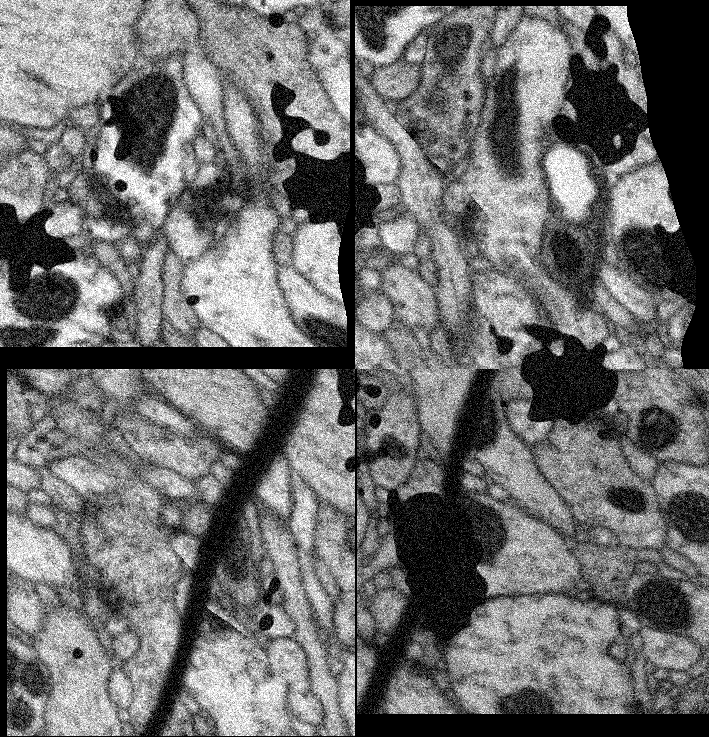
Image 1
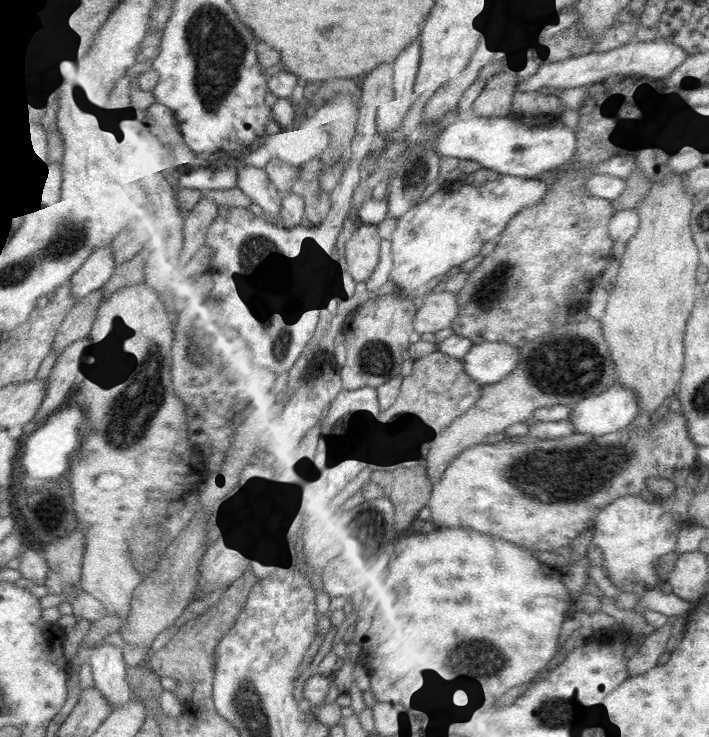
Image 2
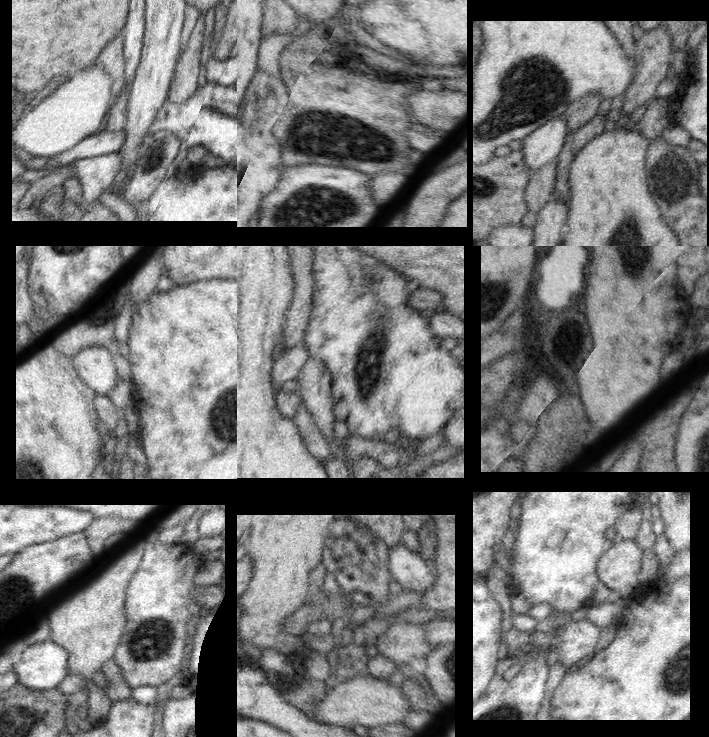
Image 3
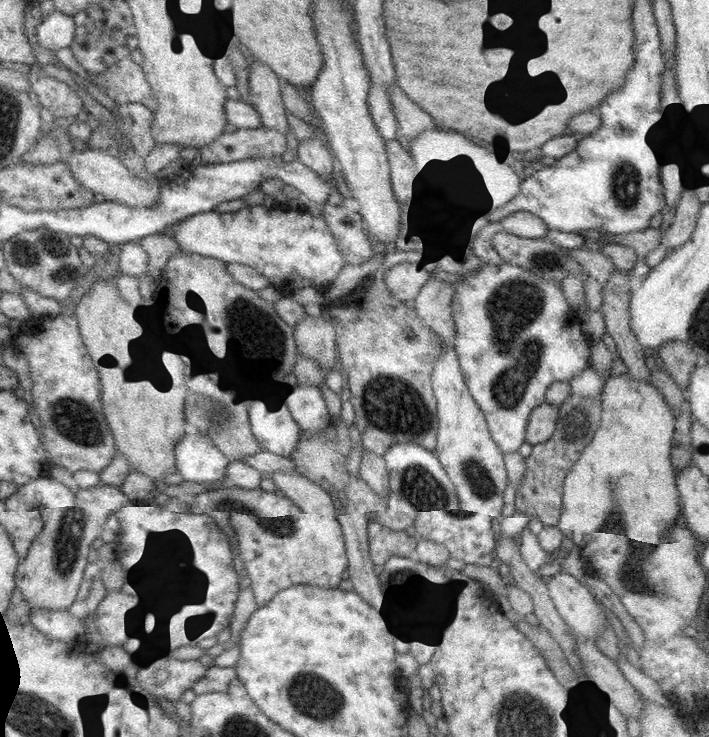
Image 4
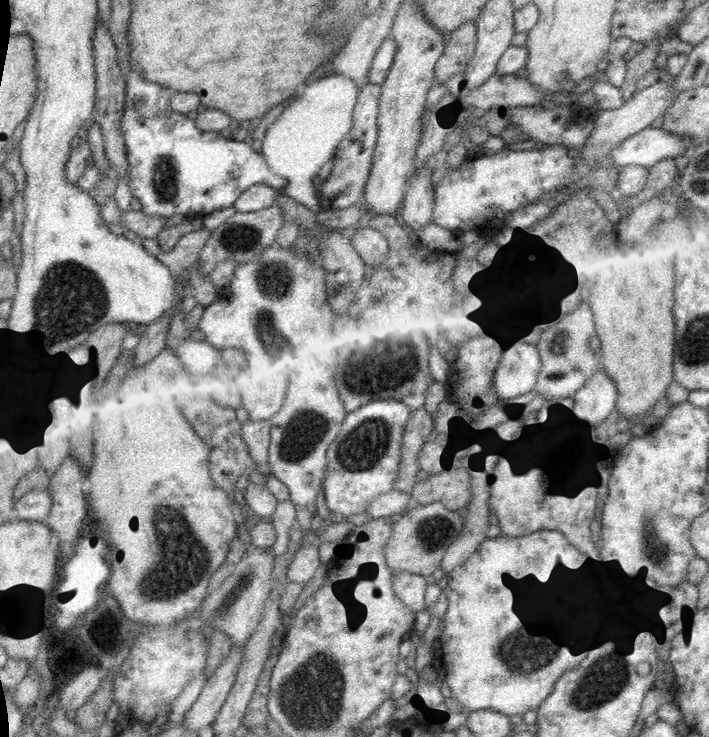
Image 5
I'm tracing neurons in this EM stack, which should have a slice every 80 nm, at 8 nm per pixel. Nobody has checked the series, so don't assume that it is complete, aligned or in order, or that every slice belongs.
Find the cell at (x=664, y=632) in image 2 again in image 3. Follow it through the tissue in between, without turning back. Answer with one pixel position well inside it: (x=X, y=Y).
(x=578, y=640)

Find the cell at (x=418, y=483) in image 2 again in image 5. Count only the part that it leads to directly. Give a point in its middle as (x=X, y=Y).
(x=451, y=488)

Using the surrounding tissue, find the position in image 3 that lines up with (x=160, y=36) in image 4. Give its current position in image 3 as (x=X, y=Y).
(x=300, y=555)

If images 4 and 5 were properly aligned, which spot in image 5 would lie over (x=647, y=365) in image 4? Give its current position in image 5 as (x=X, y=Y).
(x=145, y=336)

